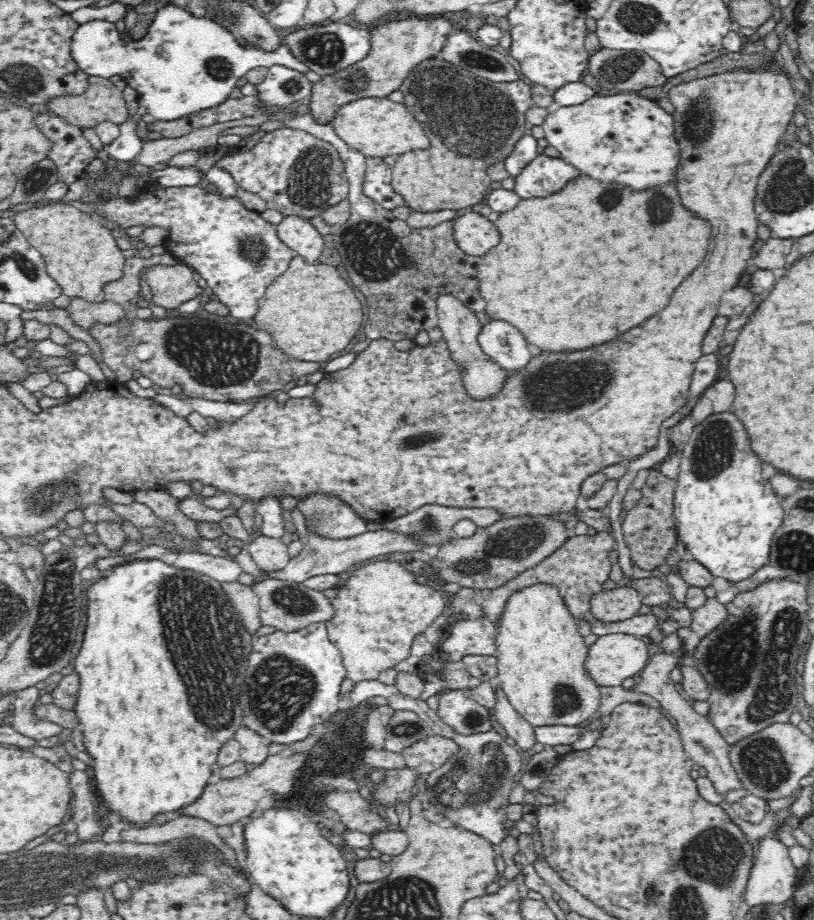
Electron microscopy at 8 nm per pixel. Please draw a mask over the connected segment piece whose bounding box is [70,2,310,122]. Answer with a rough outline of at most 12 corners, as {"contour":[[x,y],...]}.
{"contour":[[176,4],[134,39],[82,24],[72,56],[173,122],[224,105],[257,66],[310,72],[288,46],[242,47]]}

